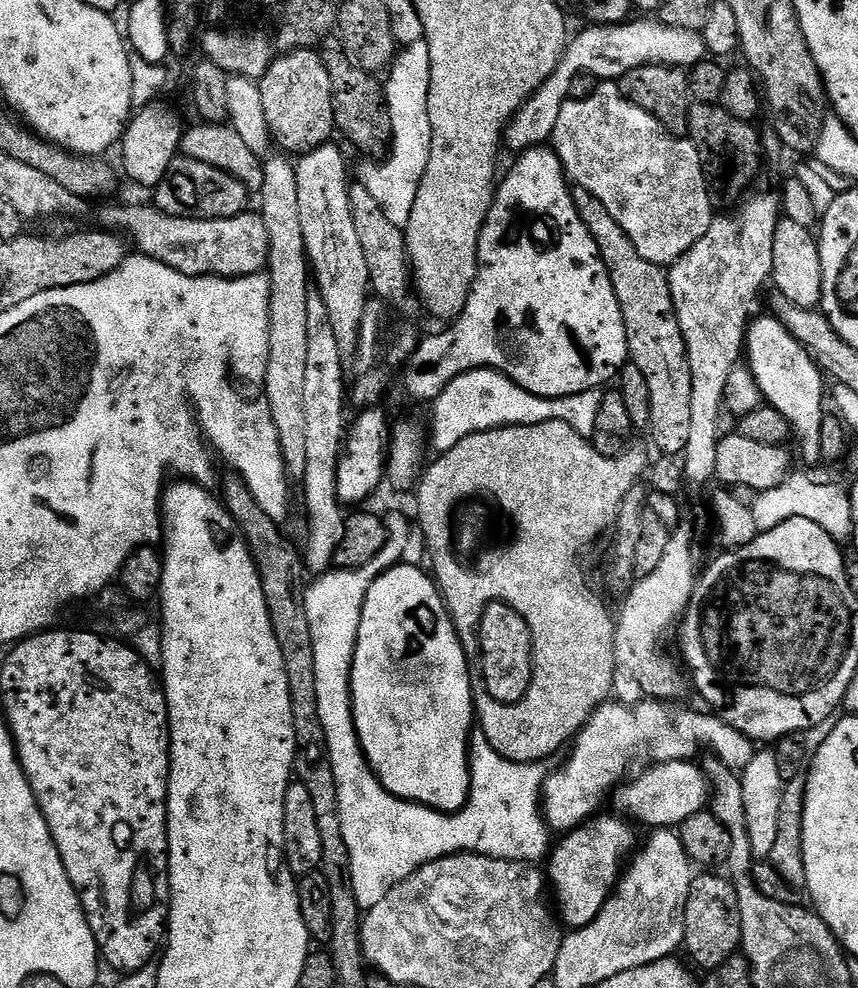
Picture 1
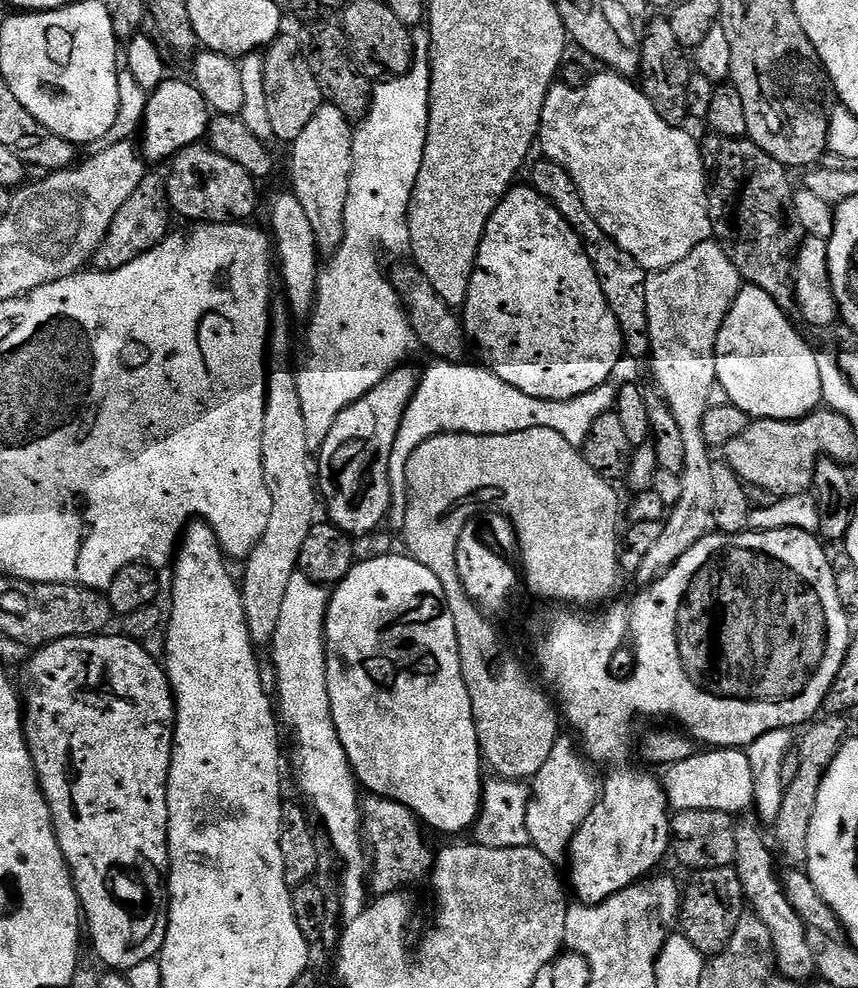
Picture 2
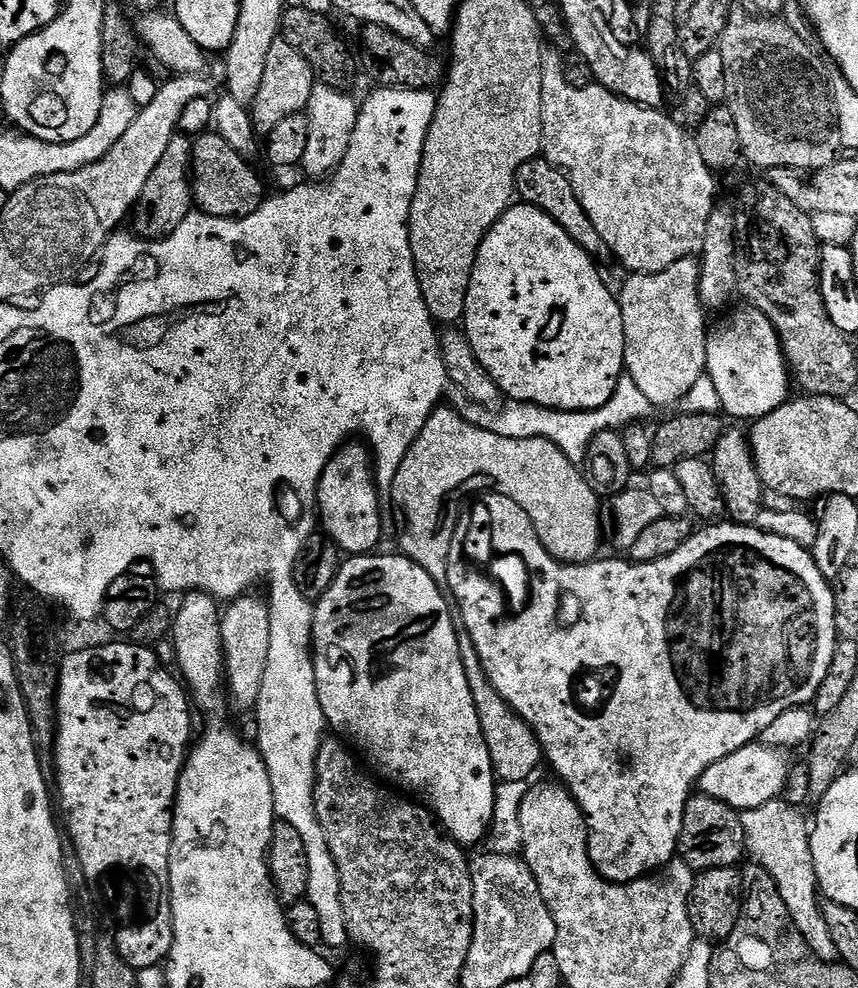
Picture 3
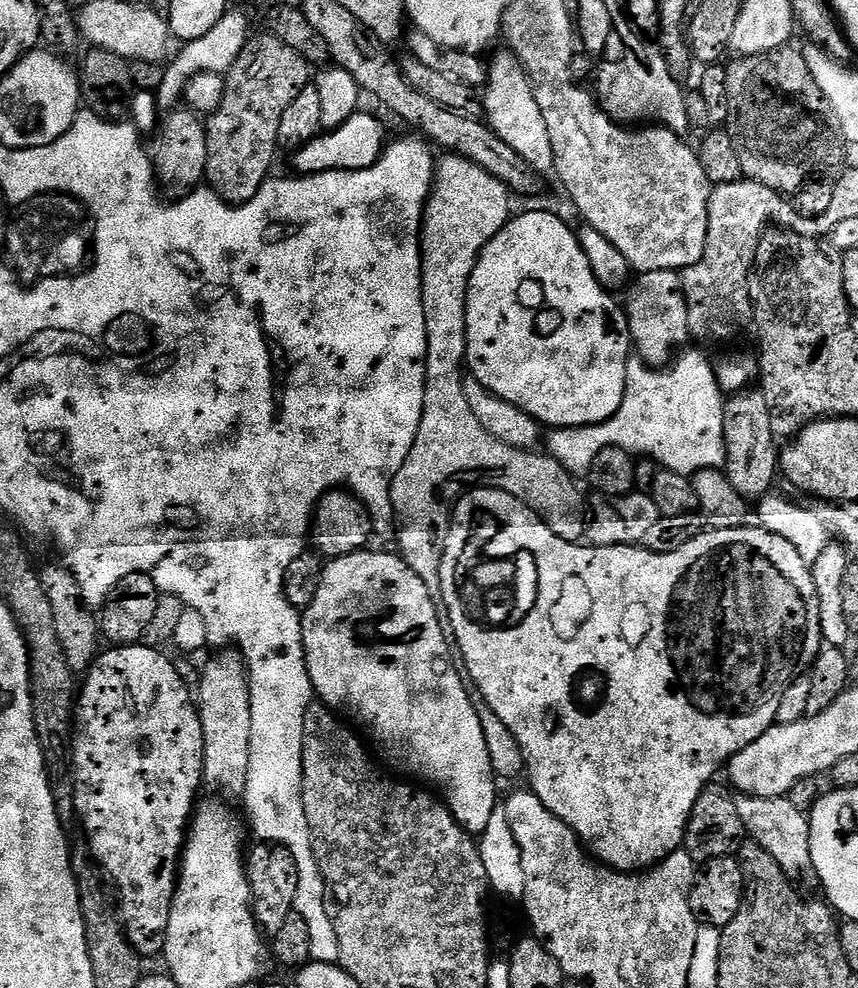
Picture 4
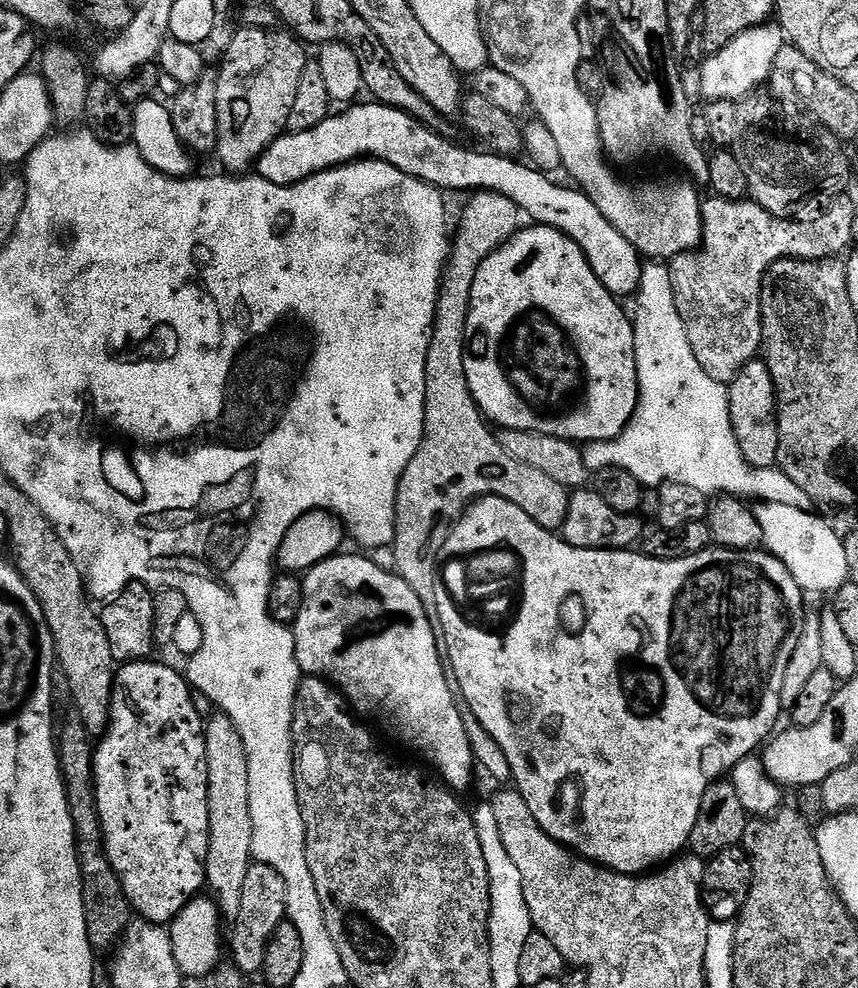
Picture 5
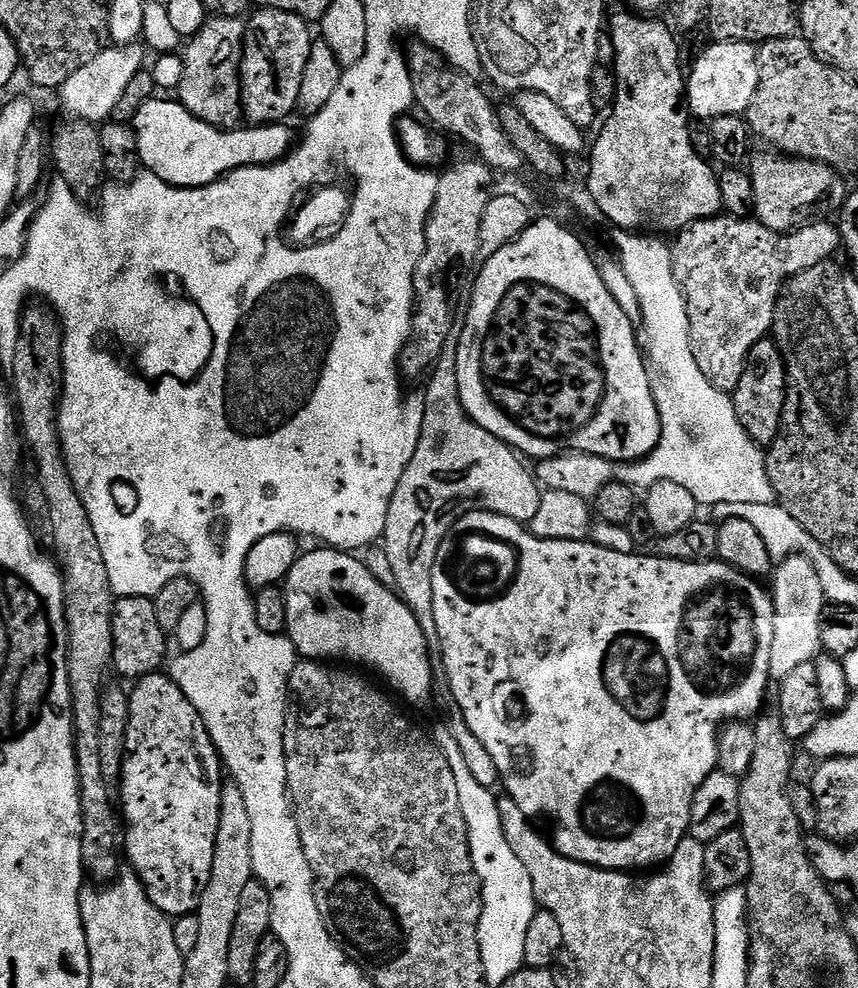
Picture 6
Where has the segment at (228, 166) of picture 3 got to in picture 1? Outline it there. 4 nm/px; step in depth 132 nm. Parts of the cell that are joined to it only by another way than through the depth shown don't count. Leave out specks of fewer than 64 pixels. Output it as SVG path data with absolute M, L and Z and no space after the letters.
M181 155L173 161L168 173L155 187L154 195L156 195L155 207L161 212L191 220L236 217L247 213L250 208L248 206L250 193L246 190L246 186L242 186L232 175L214 170L212 166L206 165L206 162L194 162L186 155Z

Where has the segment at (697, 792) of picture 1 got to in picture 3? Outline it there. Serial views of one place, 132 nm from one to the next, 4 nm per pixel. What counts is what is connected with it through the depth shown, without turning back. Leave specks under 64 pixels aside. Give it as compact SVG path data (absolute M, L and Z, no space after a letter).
M760 742L747 744L742 750L734 750L734 754L711 764L702 774L699 791L740 812L754 806L766 806L766 802L777 799L785 789L790 764L784 761L784 756L783 751Z

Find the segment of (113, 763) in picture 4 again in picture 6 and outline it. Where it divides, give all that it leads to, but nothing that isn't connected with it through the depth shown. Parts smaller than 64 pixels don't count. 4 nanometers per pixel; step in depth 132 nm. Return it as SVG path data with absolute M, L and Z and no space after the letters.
M153 674L143 676L142 679L135 681L131 689L128 701L130 702L130 722L126 730L126 746L124 747L124 765L120 771L118 781L118 804L122 809L122 848L126 853L126 860L132 863L131 871L142 882L150 902L158 906L169 918L179 918L181 916L191 916L196 909L200 907L200 899L206 890L206 882L210 882L210 870L214 866L214 842L218 838L218 814L222 806L222 790L224 784L220 780L222 776L222 761L219 752L217 752L214 742L204 725L204 719L190 706L190 698L182 694L182 690L173 682L171 675Z

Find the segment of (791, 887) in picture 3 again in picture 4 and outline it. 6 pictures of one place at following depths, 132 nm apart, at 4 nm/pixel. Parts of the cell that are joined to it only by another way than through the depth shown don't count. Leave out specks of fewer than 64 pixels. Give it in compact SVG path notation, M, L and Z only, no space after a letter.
M736 796L738 814L742 814L744 831L750 837L751 843L756 844L782 870L788 875L789 880L797 885L817 883L816 872L812 869L810 858L810 826L809 817L802 810L798 810L787 796L775 796L774 798L758 798L757 796Z

